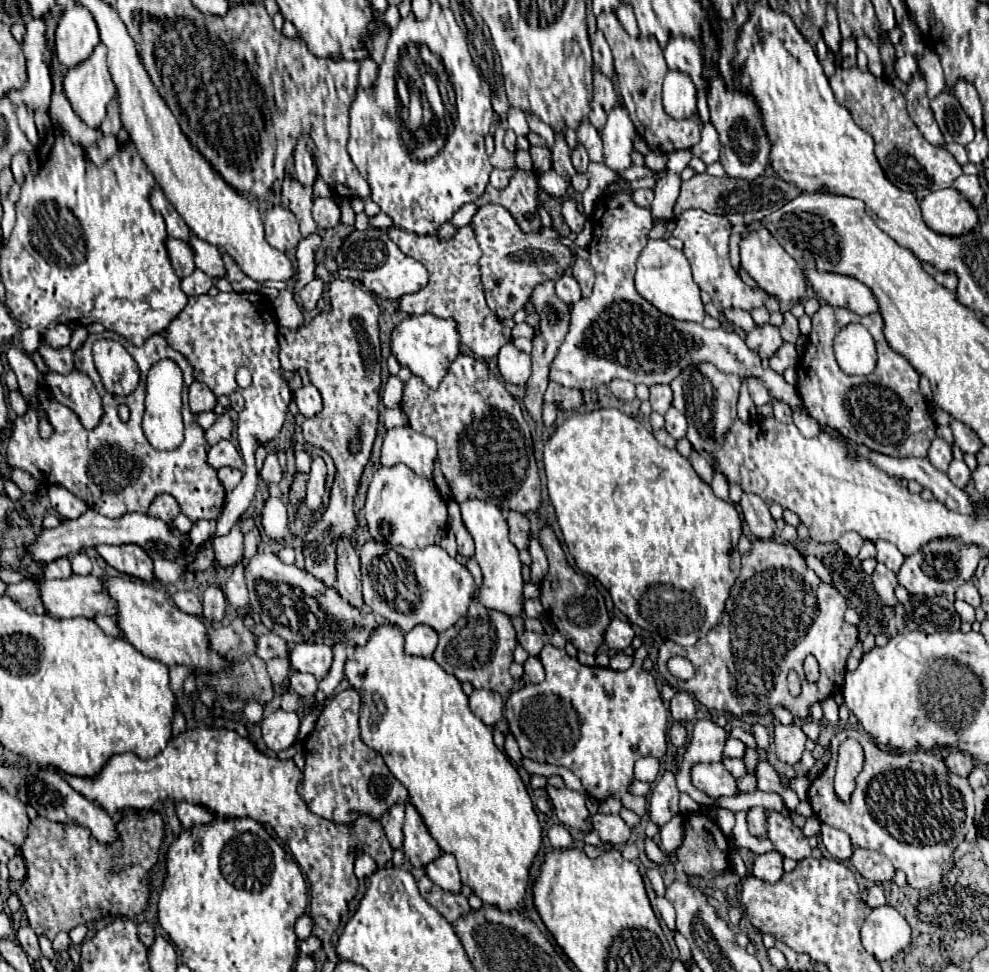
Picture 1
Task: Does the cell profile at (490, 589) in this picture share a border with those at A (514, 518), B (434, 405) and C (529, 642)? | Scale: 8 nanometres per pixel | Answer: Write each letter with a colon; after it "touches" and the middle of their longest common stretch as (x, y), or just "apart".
A: touches (508, 533)
B: touches (485, 502)
C: apart

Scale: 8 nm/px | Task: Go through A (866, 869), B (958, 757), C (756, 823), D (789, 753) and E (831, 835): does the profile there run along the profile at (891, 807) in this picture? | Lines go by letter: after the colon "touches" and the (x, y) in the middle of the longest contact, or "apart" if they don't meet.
A: touches (880, 853)
B: touches (951, 771)
C: apart
D: apart
E: touches (842, 831)

